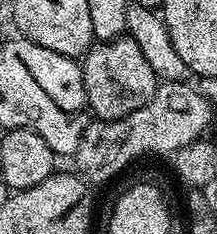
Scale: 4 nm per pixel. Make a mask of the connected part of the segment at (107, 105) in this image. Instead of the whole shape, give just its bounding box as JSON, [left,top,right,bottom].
[82,35,157,121]

